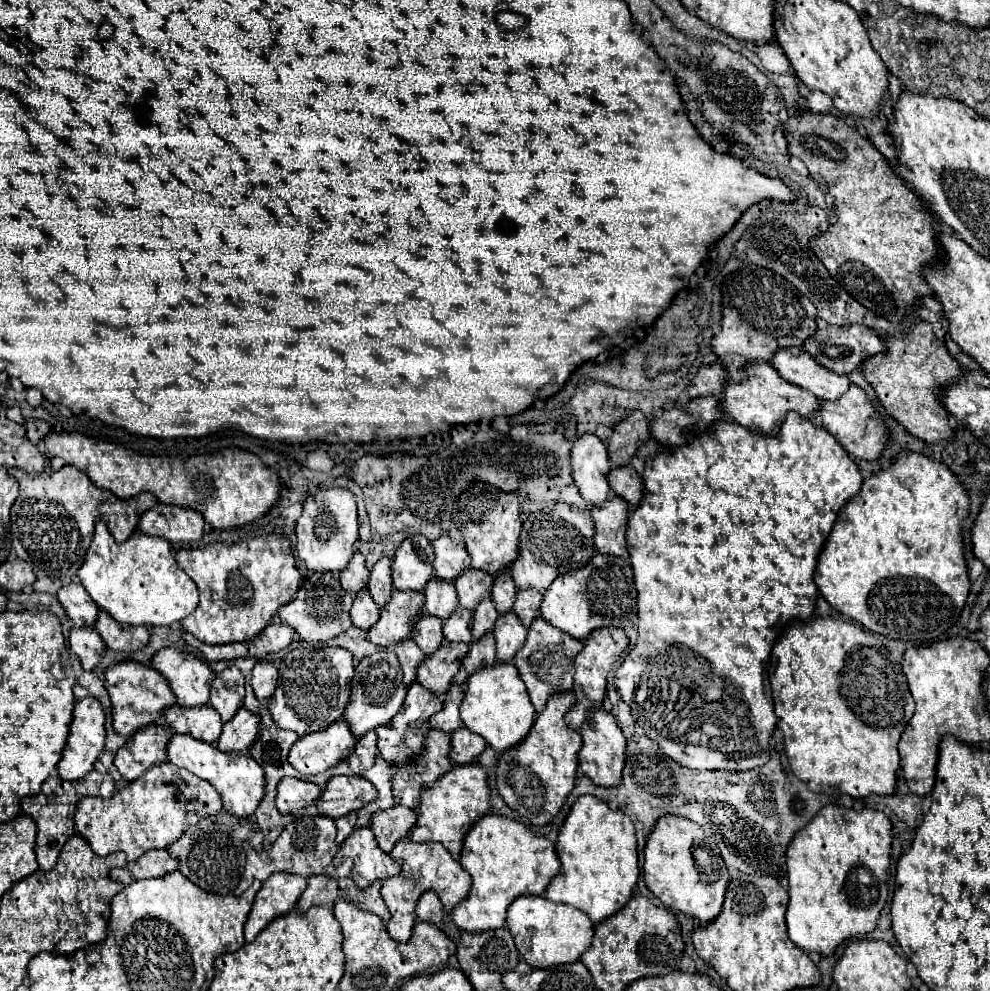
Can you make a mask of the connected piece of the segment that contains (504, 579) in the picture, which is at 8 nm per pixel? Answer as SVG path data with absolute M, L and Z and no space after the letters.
M501 569L495 577L495 585L493 585L493 591L491 591L491 599L497 605L499 613L505 613L513 607L515 593L517 593L517 587L515 587L511 575L509 575L509 569Z

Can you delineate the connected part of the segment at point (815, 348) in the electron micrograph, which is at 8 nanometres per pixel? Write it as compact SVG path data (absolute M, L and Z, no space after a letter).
M829 325L825 329L817 329L807 341L805 341L805 351L823 367L831 369L833 373L845 375L851 373L855 367L861 365L861 361L873 353L881 353L885 351L885 343L879 335L875 335L873 329L863 327L863 325L845 325L845 327L837 327L837 325Z

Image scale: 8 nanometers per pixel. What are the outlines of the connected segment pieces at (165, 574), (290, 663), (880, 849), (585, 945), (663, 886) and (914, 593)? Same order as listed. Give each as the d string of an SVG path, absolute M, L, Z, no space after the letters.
M103 521L95 525L91 547L77 575L91 599L121 625L171 625L193 613L199 603L197 585L179 569L169 541L135 531L127 541L117 543Z
M301 647L289 651L281 659L279 685L267 703L271 717L279 727L291 729L299 735L325 729L343 715L349 701L353 675L353 655L343 647Z
M827 803L807 829L799 829L787 847L787 933L805 951L831 955L849 937L865 937L877 925L887 901L891 865L891 821L873 809L845 809Z
M541 895L517 897L507 909L507 929L515 939L519 955L537 969L577 961L581 953L591 947L593 939L593 923L587 913L563 903L553 903Z
M675 815L661 817L653 833L647 837L643 853L645 883L665 907L699 917L701 923L709 923L719 915L729 883L729 871L717 843L707 837L697 823Z
M899 453L895 461L889 465L889 469L883 469L879 473L873 473L863 481L861 491L851 497L845 507L839 511L839 517L823 545L823 551L817 557L817 567L815 567L815 583L819 587L819 593L833 605L839 613L859 621L863 627L867 627L873 633L891 637L891 639L903 639L903 641L913 641L913 643L933 643L943 635L959 617L965 599L969 595L971 583L967 577L967 567L965 567L965 557L963 557L963 539L961 539L961 521L965 519L969 509L969 495L965 487L959 483L959 479L947 469L945 463L935 461L931 457L925 457L921 453Z

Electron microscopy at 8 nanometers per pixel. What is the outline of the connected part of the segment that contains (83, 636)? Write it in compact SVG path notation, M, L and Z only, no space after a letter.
M87 627L71 629L69 649L79 657L83 669L87 669L87 671L91 671L101 661L101 655L105 653L103 639L99 637L99 633L93 627L91 629L87 629Z

